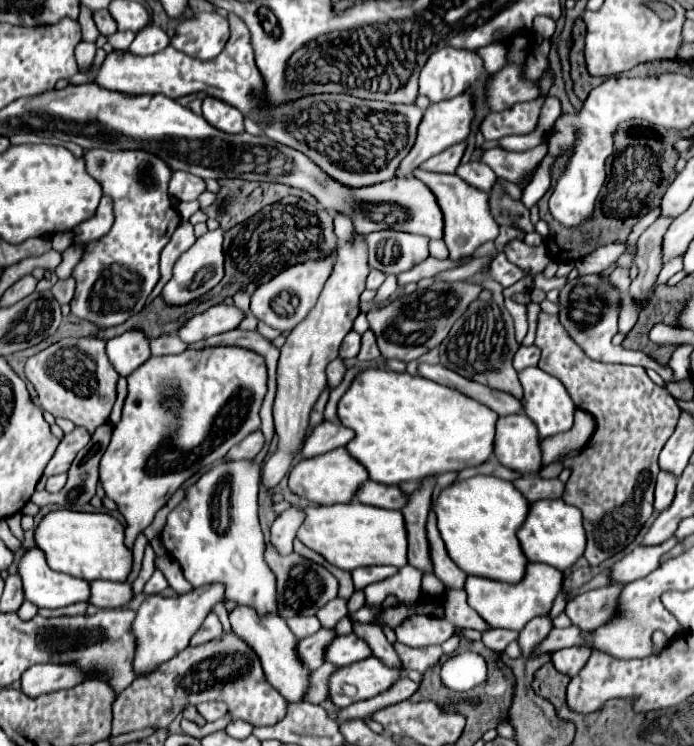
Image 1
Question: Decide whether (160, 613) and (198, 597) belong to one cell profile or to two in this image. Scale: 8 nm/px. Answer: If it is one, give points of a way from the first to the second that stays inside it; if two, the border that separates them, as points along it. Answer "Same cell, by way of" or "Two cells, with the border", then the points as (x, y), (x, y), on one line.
Same cell, by way of (182, 611)

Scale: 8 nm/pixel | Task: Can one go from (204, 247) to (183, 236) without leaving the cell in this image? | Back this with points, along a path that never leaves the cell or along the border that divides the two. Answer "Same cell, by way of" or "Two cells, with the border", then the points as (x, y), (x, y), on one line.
Two cells, with the border (160, 296), (163, 286), (171, 279), (175, 262), (181, 257), (183, 252), (186, 252), (195, 244), (197, 238)

